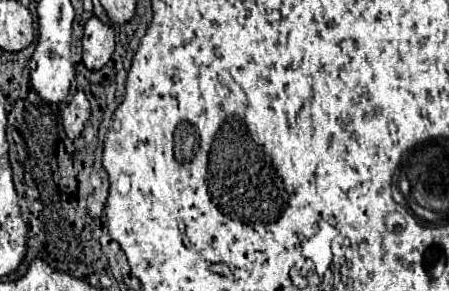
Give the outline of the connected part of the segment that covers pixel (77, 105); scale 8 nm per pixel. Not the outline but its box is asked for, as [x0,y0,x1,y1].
[62,91,90,139]

